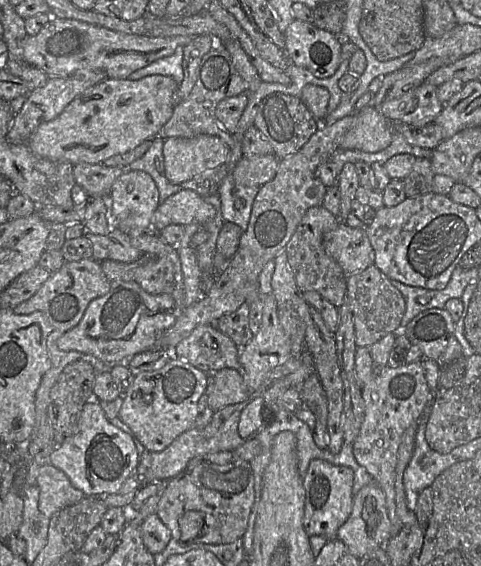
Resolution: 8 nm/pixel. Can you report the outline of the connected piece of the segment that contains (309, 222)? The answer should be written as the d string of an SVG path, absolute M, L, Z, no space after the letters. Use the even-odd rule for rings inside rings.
M323 205L312 207L304 214L284 250L301 292L316 291L338 308L346 300L347 275L341 266L325 252L323 236L335 229L340 222L340 219Z

